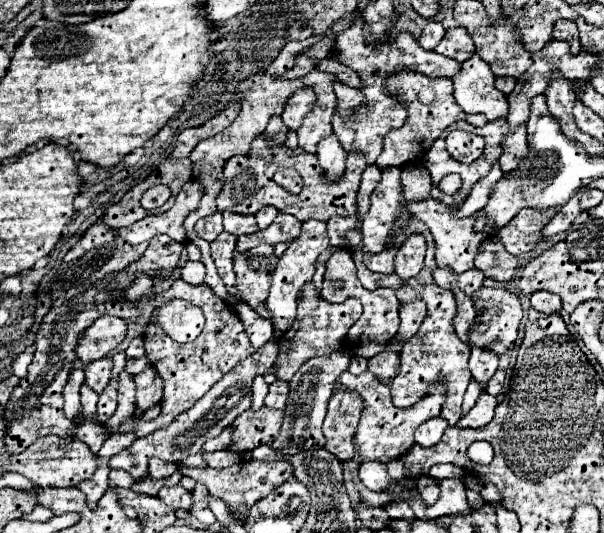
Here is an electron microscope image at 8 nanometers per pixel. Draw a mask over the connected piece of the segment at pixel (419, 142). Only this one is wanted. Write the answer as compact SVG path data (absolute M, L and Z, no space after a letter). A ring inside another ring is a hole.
M400 72L394 78L400 78L400 86L396 90L396 98L408 110L408 118L406 118L402 128L396 128L396 130L388 132L388 138L384 138L382 154L376 160L376 166L380 170L390 168L390 166L398 166L400 168L400 166L408 164L410 160L422 156L424 152L428 152L432 142L442 134L442 130L446 130L450 124L454 124L458 120L466 120L466 122L470 122L474 126L484 126L488 122L480 114L466 114L456 104L453 96L453 83L450 78L428 78L428 76L416 74L416 72L408 72L408 74ZM404 76L408 76L408 84L404 82L406 80Z

